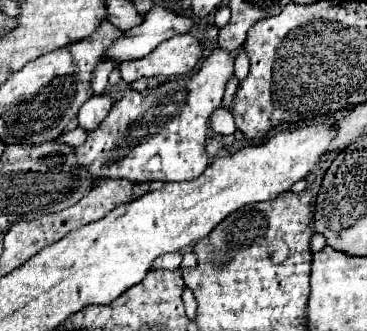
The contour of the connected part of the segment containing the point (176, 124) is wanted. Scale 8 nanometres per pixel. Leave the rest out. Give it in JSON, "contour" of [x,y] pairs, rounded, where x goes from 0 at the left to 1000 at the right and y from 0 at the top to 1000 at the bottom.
{"contour":[[[580,151],[569,175],[553,181],[553,199],[526,230],[499,230],[433,254],[401,278],[346,272],[335,296],[324,296],[297,338],[297,350],[259,387],[237,399],[237,423],[221,441],[204,441],[210,495],[259,544],[286,538],[335,538],[357,550],[395,550],[395,544],[439,544],[439,550],[482,550],[482,544],[526,544],[542,538],[569,502],[569,471],[559,465],[564,393],[569,393],[569,350],[580,332],[602,320],[613,254],[635,224],[635,181],[640,169],[619,151]]]}

